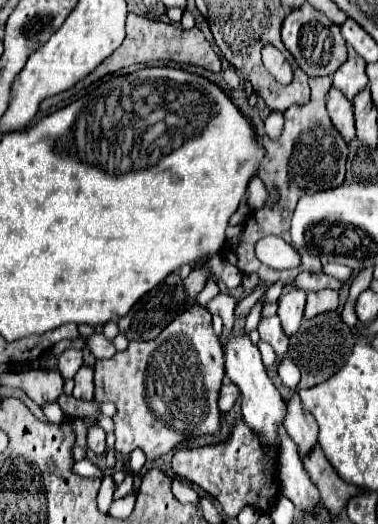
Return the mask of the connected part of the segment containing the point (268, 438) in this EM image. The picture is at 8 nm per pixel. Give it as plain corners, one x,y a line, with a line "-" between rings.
230,335
228,343
224,347
224,355
226,355
226,375
242,391
242,419
258,435
260,443
264,445
266,453
270,455
270,463
274,467
278,467
278,457
280,457
280,447
282,447
278,427
284,423
286,401
280,395
280,391
274,387
274,383
270,381
266,367
262,365
258,347
252,345
252,341
246,335
238,335
238,337

